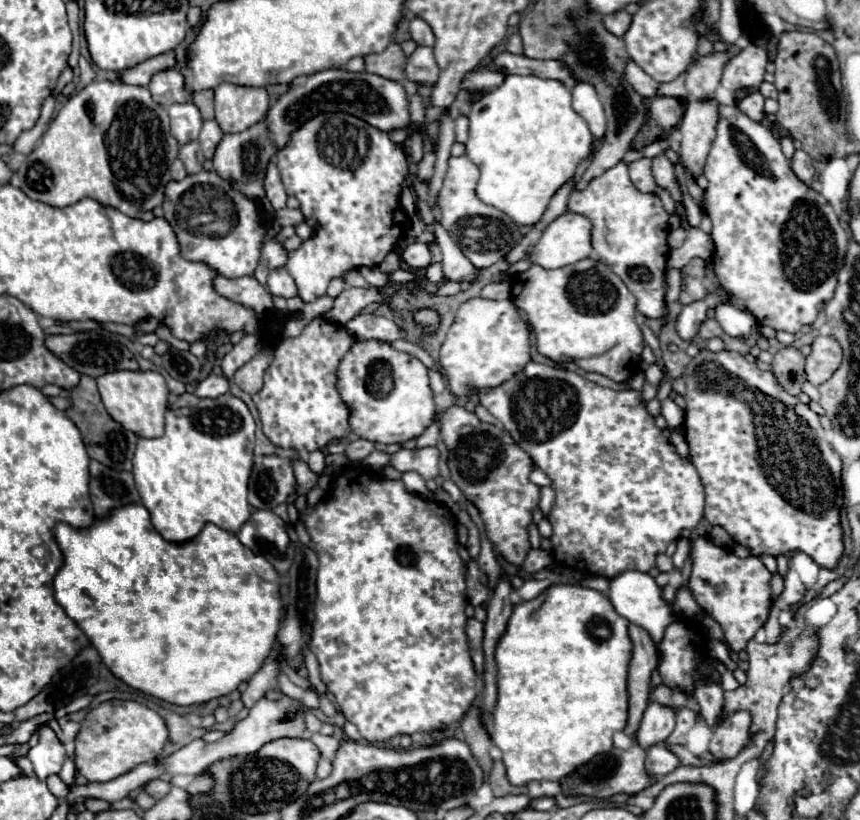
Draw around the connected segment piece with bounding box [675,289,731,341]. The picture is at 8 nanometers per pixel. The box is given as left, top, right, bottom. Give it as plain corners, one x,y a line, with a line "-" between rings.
715,289
715,291
711,291
705,299
695,301
695,303
691,303
691,305
685,305
685,307
681,309
681,313
677,315
677,319
675,319
675,331
677,331
677,335
679,335
681,339
685,339
685,341
695,339
701,323
707,319
707,309
711,309
711,307
715,307
717,303
727,301
727,299
731,299
731,297
729,297
725,291

